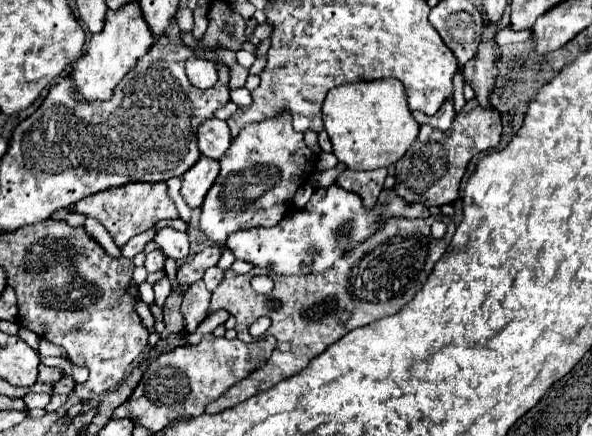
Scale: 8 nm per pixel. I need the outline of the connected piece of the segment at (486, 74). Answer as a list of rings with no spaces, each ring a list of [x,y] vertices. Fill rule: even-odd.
[[[486,27],[482,33],[482,43],[478,45],[476,57],[472,61],[468,61],[468,67],[464,65],[464,77],[468,83],[472,83],[478,103],[484,107],[490,105],[488,95],[490,95],[494,79],[496,79],[494,61],[500,55],[498,45],[494,43],[494,35],[496,35],[496,29]]]

